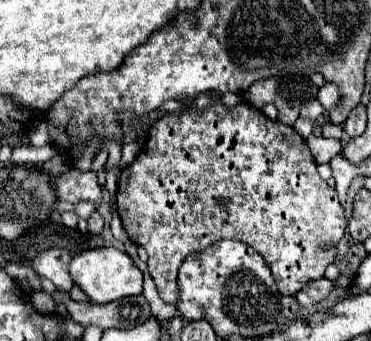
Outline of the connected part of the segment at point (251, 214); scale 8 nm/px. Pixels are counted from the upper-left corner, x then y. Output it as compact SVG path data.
M212 102L210 108L206 108L202 112L194 112L194 110L184 110L180 114L172 112L172 114L162 116L158 122L154 122L154 126L150 128L150 134L146 138L146 144L138 152L136 160L128 168L124 168L120 172L116 204L118 204L118 212L120 212L122 224L126 228L126 232L128 232L128 236L130 236L130 240L134 244L140 244L140 246L146 248L146 252L148 252L148 270L150 270L150 274L152 274L152 278L156 282L160 298L164 302L168 302L168 304L176 304L178 302L176 278L178 278L178 268L184 262L184 258L188 254L192 254L192 252L200 252L206 246L210 246L210 244L214 244L218 240L226 240L226 238L228 240L238 240L238 242L244 242L244 244L252 246L266 260L268 268L272 270L272 276L274 276L274 282L276 282L278 290L282 294L286 294L286 296L294 296L304 284L324 276L324 270L334 262L334 256L336 256L336 248L328 248L326 250L324 244L340 242L340 238L344 236L344 230L346 230L346 216L344 216L344 210L342 210L342 206L338 202L338 194L316 172L316 162L314 162L304 138L300 134L296 134L296 130L292 126L286 126L286 124L282 124L278 120L270 120L260 110L256 110L254 106L248 106L244 102L240 102L240 104L232 106L232 108L226 108L220 102Z

